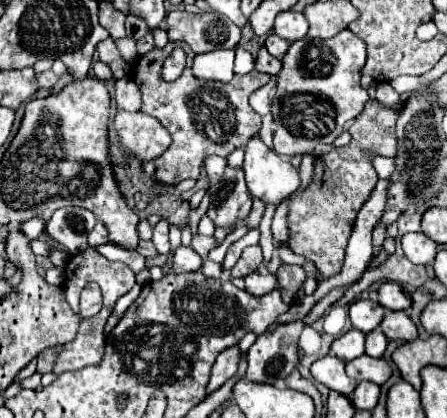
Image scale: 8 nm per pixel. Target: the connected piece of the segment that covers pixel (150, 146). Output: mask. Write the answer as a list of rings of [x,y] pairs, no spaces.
[[[123,109],[117,111],[115,129],[121,143],[137,161],[147,161],[161,155],[171,143],[167,129],[163,129],[157,119],[143,113],[129,113]]]

